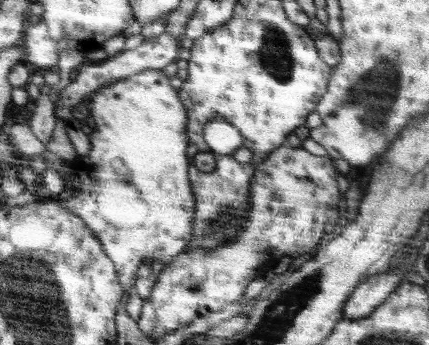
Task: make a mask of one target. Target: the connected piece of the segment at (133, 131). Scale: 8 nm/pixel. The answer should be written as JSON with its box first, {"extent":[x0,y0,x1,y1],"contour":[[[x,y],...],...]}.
{"extent":[40,69,196,294],"contour":[[[146,69],[140,71],[140,74],[134,77],[112,83],[112,86],[108,86],[108,88],[96,93],[92,97],[92,102],[92,116],[95,118],[97,126],[100,126],[100,130],[98,130],[98,132],[90,131],[90,135],[94,136],[94,138],[104,138],[104,140],[94,140],[96,150],[88,156],[80,157],[77,154],[72,161],[61,158],[63,160],[62,163],[65,164],[66,171],[68,172],[66,176],[70,177],[71,174],[74,174],[80,179],[80,191],[78,192],[78,196],[72,197],[71,193],[64,190],[64,192],[61,192],[59,195],[56,193],[52,198],[41,197],[40,199],[58,200],[64,204],[64,208],[70,208],[72,212],[75,212],[78,216],[83,217],[84,220],[87,221],[90,228],[92,228],[99,239],[103,241],[107,254],[115,261],[115,266],[119,270],[121,284],[123,285],[125,292],[130,294],[132,289],[138,284],[140,267],[142,267],[143,262],[153,259],[154,261],[162,261],[165,265],[170,264],[176,256],[181,255],[184,252],[186,244],[192,240],[192,220],[194,220],[194,204],[196,204],[196,199],[194,199],[192,186],[190,185],[190,178],[188,177],[188,166],[190,166],[188,157],[189,139],[186,135],[188,112],[186,110],[186,105],[182,103],[180,95],[178,95],[178,90],[174,90],[174,88],[170,86],[170,78],[164,74],[162,69]]]}

